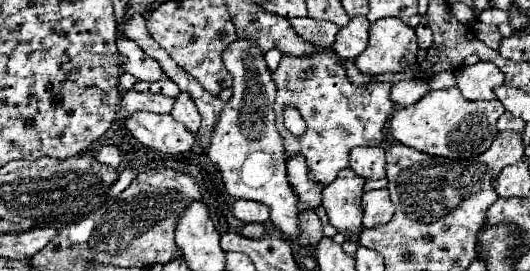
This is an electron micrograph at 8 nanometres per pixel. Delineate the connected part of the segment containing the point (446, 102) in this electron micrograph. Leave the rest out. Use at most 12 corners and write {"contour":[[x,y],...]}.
{"contour":[[459,88],[399,108],[391,134],[443,158],[483,154],[505,112]]}

